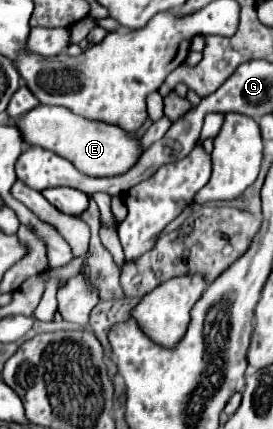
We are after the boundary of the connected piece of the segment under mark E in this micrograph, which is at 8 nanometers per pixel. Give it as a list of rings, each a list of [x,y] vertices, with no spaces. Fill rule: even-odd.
[[[39,105],[37,109],[23,115],[17,123],[17,127],[23,133],[23,139],[27,145],[39,145],[43,149],[49,149],[65,159],[69,159],[81,173],[91,177],[113,177],[123,175],[131,167],[135,167],[137,159],[141,159],[143,151],[139,145],[139,139],[125,129],[93,119],[85,119],[79,115],[73,115],[67,107],[49,107]]]

